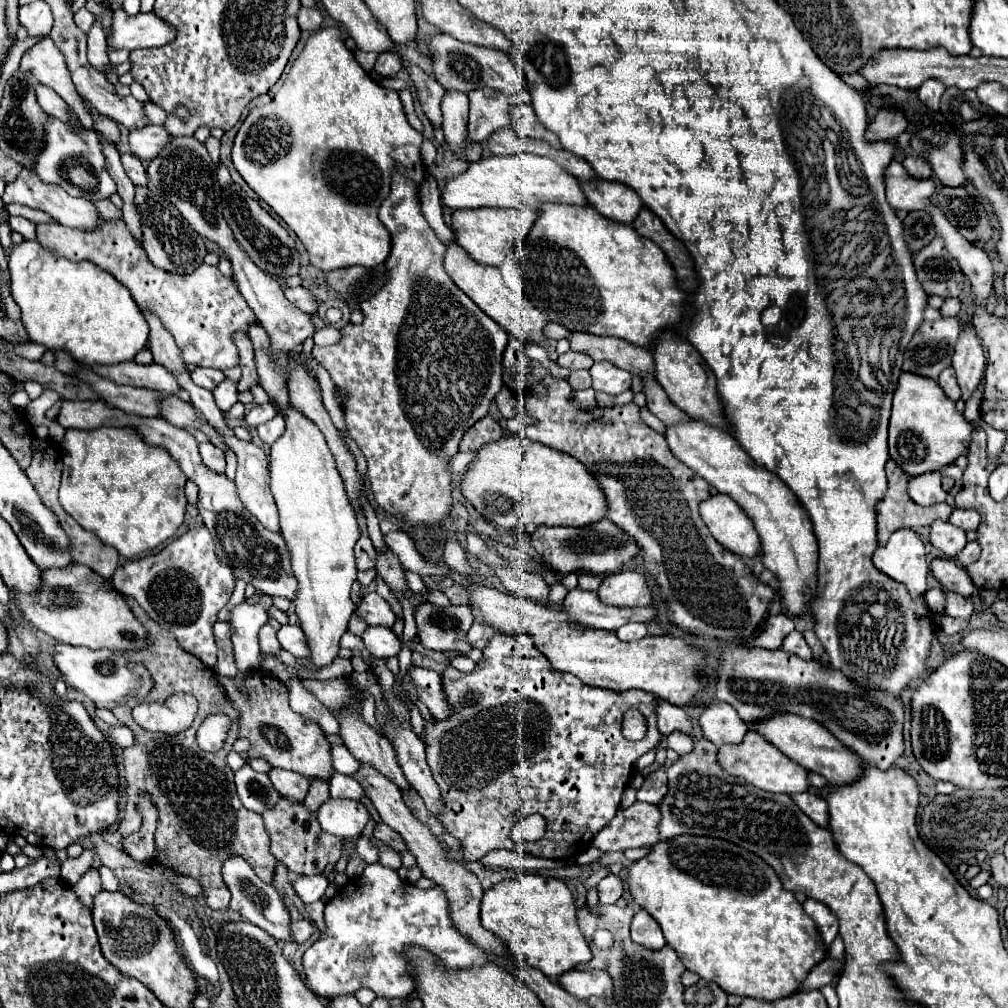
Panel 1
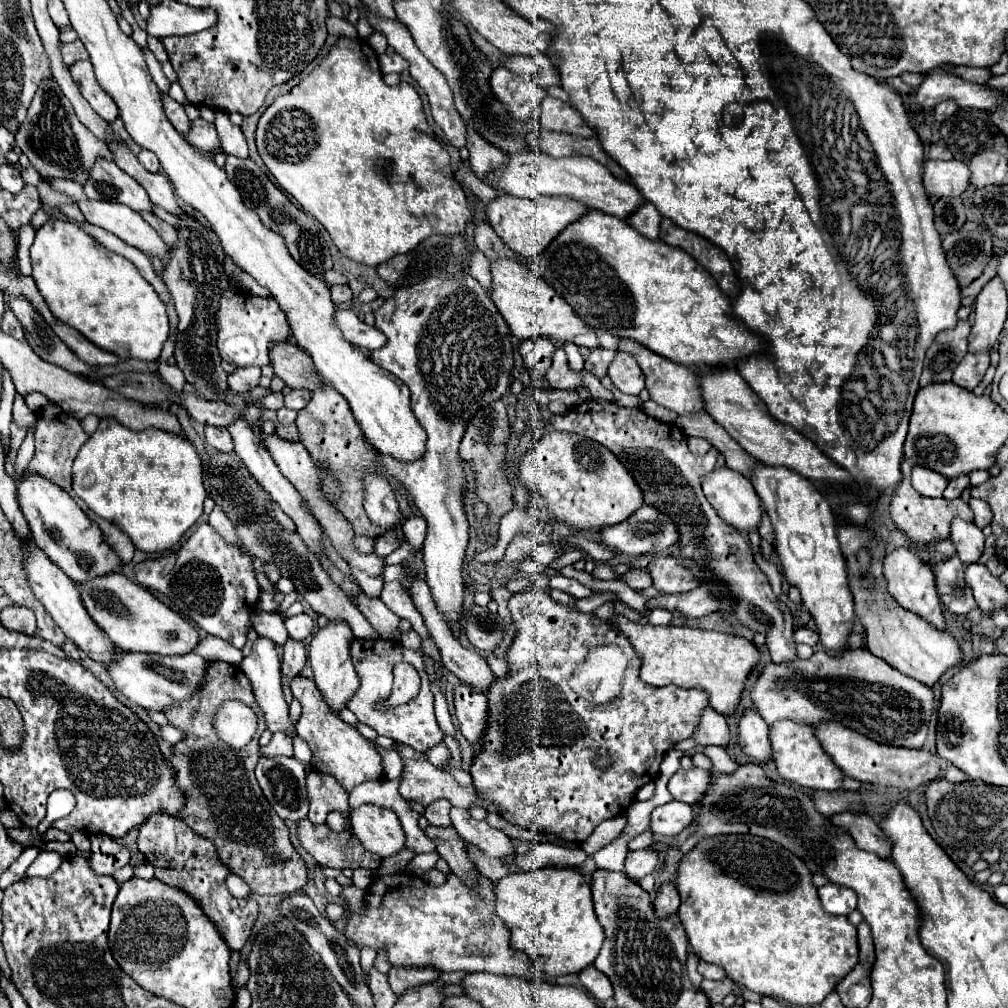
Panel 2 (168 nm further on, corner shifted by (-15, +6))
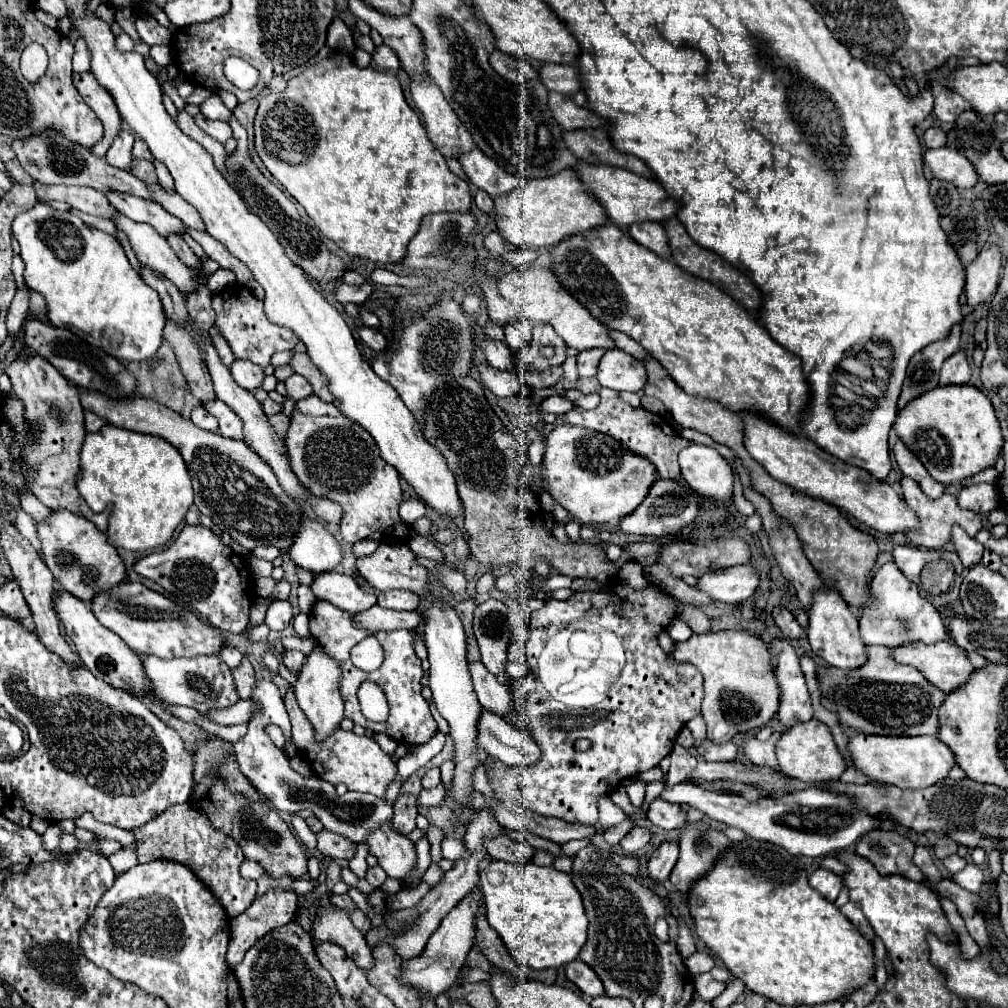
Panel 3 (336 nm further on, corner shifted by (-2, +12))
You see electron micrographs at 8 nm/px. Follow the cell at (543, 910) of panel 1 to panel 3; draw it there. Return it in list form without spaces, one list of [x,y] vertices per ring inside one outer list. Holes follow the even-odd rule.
[[[498,860],[482,864],[480,888],[488,924],[498,932],[514,962],[532,970],[544,970],[560,968],[578,958],[578,950],[586,942],[588,918],[570,874],[534,862],[510,864]]]

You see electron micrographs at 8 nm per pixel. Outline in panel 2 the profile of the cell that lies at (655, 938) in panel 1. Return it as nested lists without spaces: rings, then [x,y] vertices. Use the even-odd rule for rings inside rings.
[[[663,882],[657,898],[655,898],[655,912],[657,916],[671,916],[679,908],[679,892],[673,882]]]

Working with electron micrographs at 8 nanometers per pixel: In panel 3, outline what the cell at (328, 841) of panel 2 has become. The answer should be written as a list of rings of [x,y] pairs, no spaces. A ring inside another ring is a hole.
[[[320,830],[316,836],[318,836],[318,852],[322,856],[338,860],[352,860],[356,856],[356,844],[352,840],[330,830]]]

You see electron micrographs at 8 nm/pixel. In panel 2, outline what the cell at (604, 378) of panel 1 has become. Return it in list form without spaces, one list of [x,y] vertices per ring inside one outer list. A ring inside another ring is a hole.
[[[617,352],[609,366],[609,378],[613,386],[623,394],[639,394],[645,388],[645,376],[637,360],[627,352]]]

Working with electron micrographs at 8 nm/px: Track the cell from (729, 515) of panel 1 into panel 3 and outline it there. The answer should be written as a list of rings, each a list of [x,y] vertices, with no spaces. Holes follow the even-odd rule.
[[[692,444],[692,446],[684,448],[678,454],[678,462],[680,462],[680,468],[682,468],[682,478],[700,496],[704,494],[706,498],[710,498],[714,502],[732,500],[732,496],[734,496],[734,474],[732,474],[732,468],[730,468],[728,460],[724,456],[720,456],[714,448],[706,448],[706,446],[700,446],[700,444]]]

